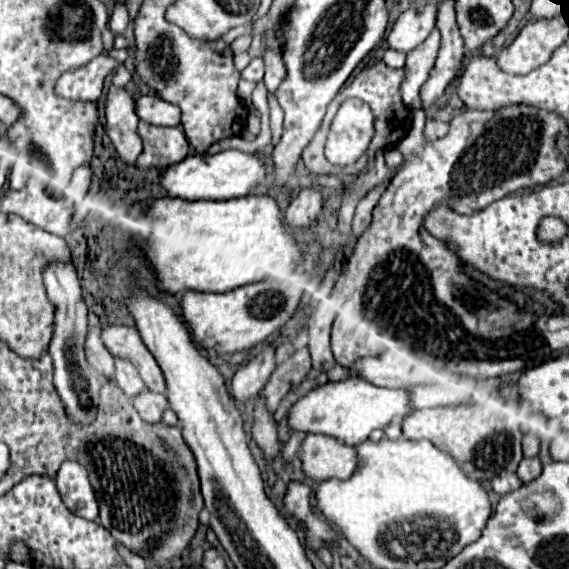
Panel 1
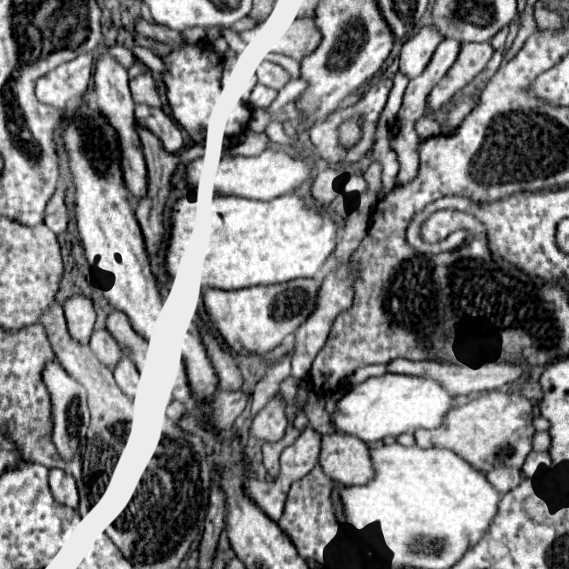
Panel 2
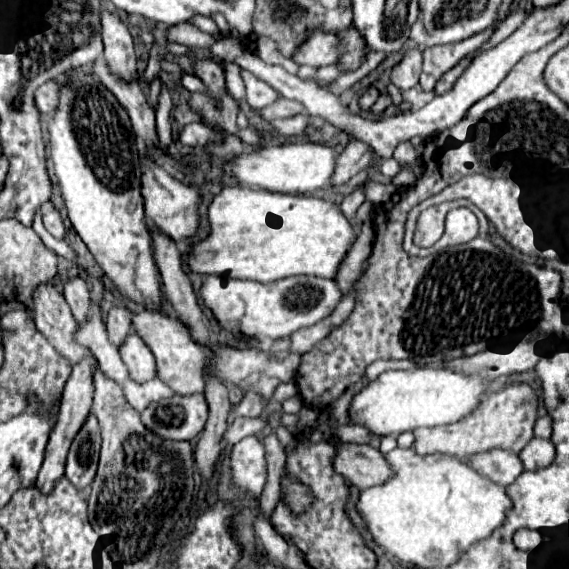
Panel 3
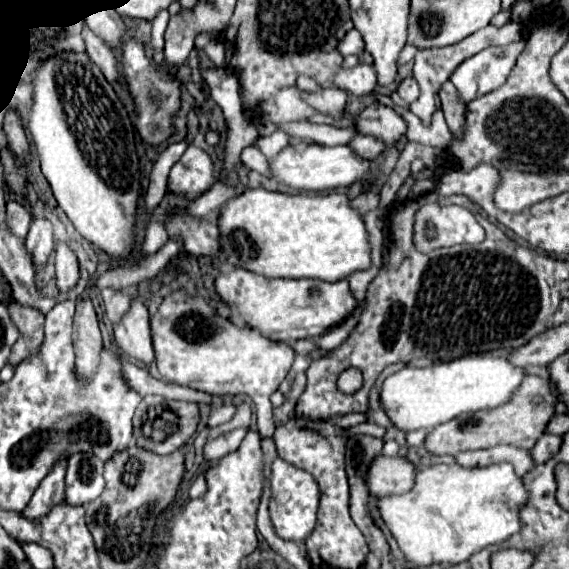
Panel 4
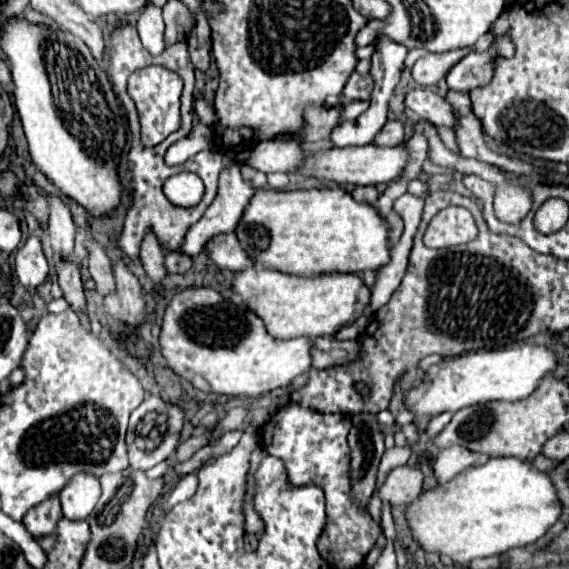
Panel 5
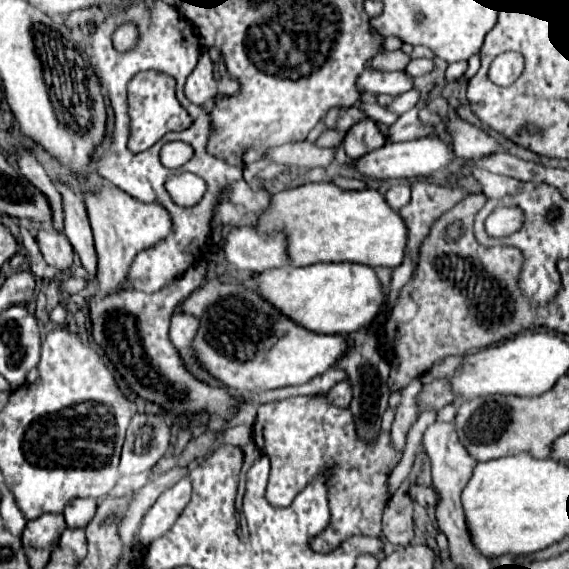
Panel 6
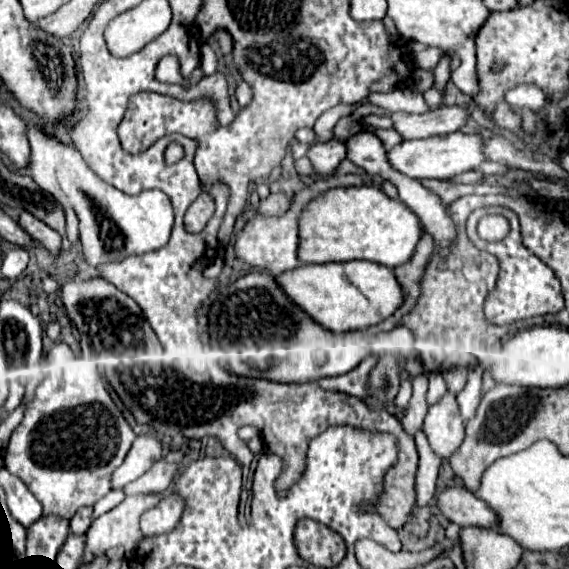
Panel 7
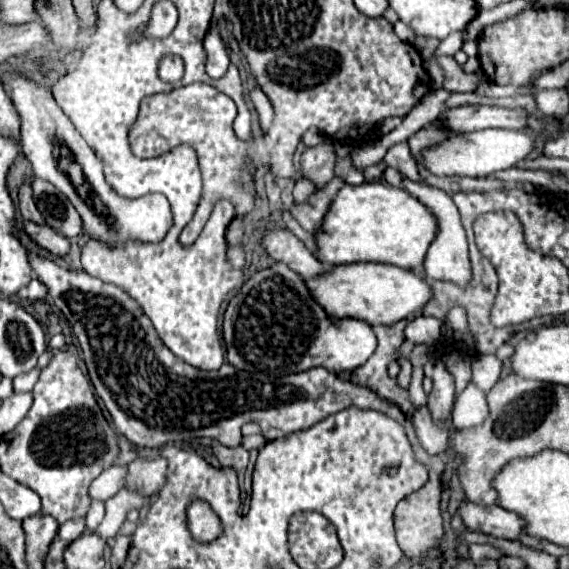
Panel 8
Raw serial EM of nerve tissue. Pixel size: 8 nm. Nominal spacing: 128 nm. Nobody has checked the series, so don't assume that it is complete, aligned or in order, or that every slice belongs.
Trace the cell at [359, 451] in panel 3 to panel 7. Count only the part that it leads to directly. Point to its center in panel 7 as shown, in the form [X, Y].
[460, 506]

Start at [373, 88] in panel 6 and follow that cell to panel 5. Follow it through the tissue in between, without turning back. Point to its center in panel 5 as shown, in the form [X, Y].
[359, 88]

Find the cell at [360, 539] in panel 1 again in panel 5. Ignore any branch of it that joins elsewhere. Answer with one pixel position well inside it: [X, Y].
[507, 504]

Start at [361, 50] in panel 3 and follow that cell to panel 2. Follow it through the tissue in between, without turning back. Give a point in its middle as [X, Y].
[356, 44]

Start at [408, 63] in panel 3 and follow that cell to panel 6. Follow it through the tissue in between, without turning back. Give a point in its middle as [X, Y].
[470, 142]

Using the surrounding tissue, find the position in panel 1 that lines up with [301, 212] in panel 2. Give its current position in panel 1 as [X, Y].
[296, 209]

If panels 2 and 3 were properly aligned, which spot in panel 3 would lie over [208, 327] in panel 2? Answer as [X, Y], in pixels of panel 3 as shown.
[194, 321]

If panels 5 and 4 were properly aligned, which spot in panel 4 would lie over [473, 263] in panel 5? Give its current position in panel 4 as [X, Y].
[473, 263]

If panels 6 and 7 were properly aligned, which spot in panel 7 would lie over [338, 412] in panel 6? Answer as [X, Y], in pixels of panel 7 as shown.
[342, 412]

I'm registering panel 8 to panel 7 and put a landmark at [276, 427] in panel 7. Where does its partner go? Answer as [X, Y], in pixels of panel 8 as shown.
[272, 427]

